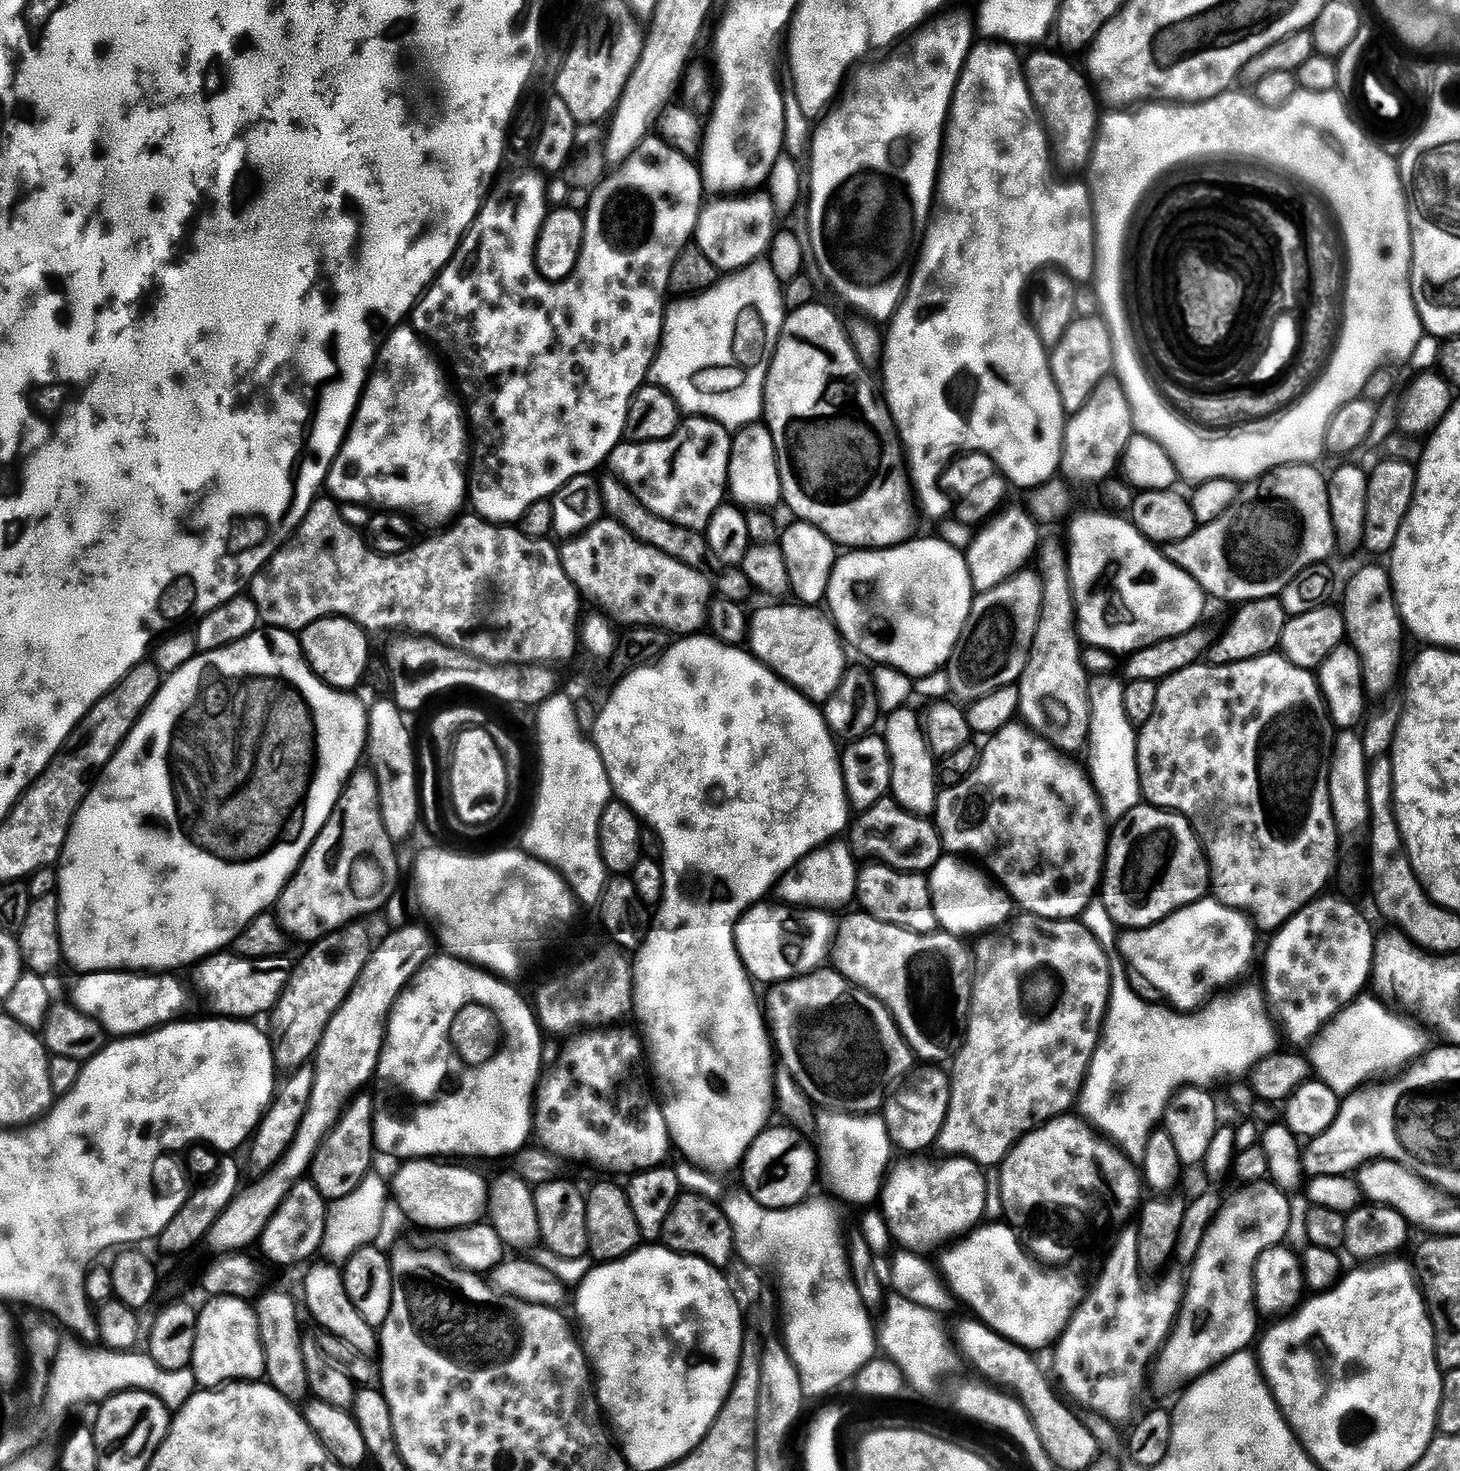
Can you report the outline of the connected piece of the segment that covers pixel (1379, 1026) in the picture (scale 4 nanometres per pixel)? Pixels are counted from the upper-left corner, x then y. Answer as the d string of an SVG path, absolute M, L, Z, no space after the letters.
M1368 995L1353 1000L1336 1015L1310 1048L1311 1071L1341 1098L1371 1085L1375 1076L1388 1078L1408 1068L1430 1048L1430 1043L1418 1025L1411 1024L1406 1017L1396 1012L1384 1012L1383 1002Z

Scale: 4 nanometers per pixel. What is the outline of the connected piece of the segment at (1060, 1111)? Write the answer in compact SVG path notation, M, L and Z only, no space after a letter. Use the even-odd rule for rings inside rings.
M1020 914L1015 917L1012 929L1004 937L996 936L981 952L978 952L978 971L976 972L976 987L972 990L972 1006L968 1013L968 1026L964 1033L965 1044L950 1064L950 1079L952 1093L950 1106L946 1114L946 1122L940 1131L940 1137L935 1142L937 1149L944 1151L948 1158L963 1158L972 1160L981 1166L999 1166L1008 1156L1008 1151L1016 1145L1027 1132L1033 1132L1047 1120L1054 1120L1073 1111L1077 1097L1084 1084L1084 1077L1088 1071L1088 1063L1096 1050L1100 1040L1101 1025L1104 1021L1105 1010L1108 1005L1110 973L1106 949L1102 947L1086 930L1086 926L1079 919L1075 920L1047 920L1041 916ZM968 1055L980 1056L981 1064L967 1064Z

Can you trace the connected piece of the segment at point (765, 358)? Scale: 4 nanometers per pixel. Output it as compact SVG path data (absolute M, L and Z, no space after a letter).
M707 288L705 292L685 295L677 304L669 303L664 313L664 335L660 337L660 349L656 351L656 359L653 360L650 369L651 383L659 388L665 388L679 406L681 413L691 414L696 418L717 420L722 427L729 430L739 430L747 424L757 423L764 416L764 387L768 381L768 371L772 365L772 356L776 352L778 334L772 330L772 324L764 324L764 320L740 320L740 292L716 292L713 288Z

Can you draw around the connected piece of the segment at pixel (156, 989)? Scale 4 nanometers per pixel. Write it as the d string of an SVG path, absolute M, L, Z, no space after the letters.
M140 970L90 972L81 975L71 999L116 1038L138 1036L171 1024L188 1004L188 992L172 974L145 974Z

